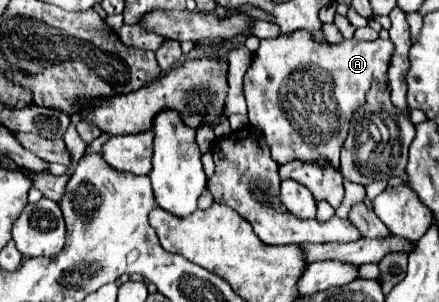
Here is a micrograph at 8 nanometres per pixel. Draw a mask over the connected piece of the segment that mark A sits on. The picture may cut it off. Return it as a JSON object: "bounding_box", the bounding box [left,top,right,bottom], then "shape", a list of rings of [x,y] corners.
{"bounding_box":[244,30,394,166],"shape":[[[308,30],[294,32],[292,36],[278,36],[260,40],[260,48],[254,54],[254,60],[244,76],[244,96],[248,102],[250,124],[256,124],[266,144],[270,146],[272,160],[286,164],[292,160],[304,160],[312,164],[332,164],[340,166],[340,148],[342,140],[348,134],[348,124],[352,112],[364,104],[364,94],[368,92],[372,80],[386,82],[386,68],[390,64],[394,44],[390,40],[342,40],[340,44],[318,42]]]}

